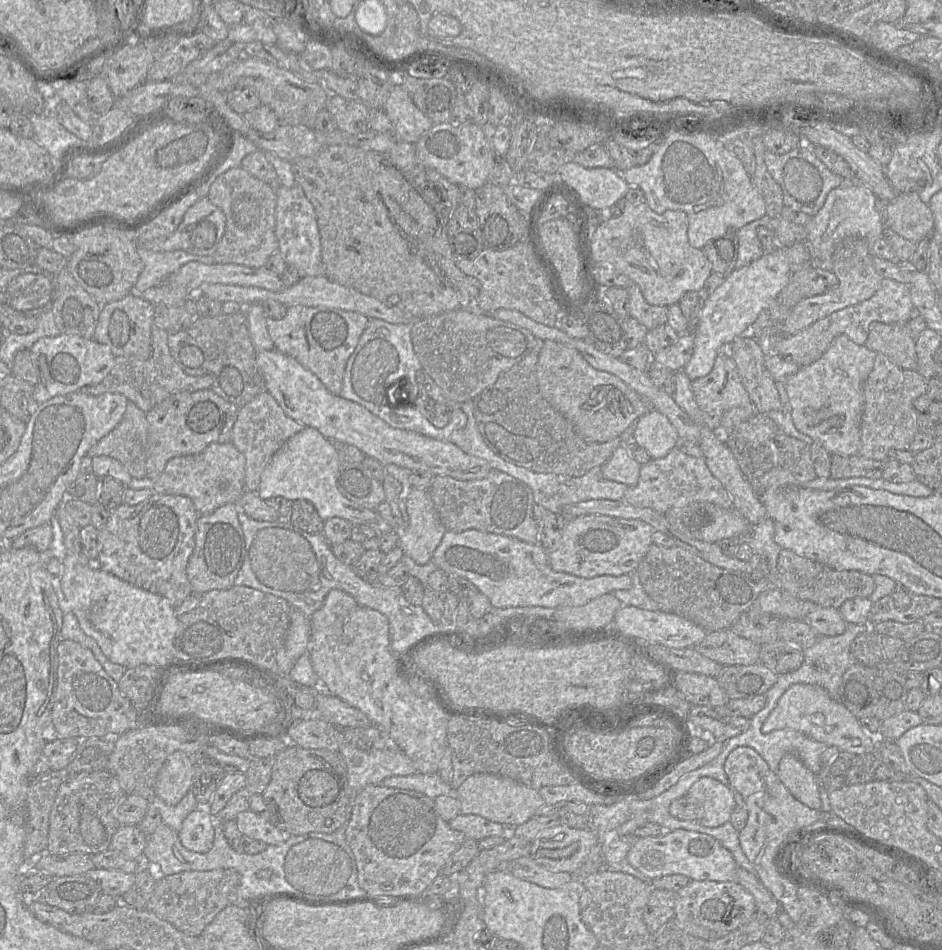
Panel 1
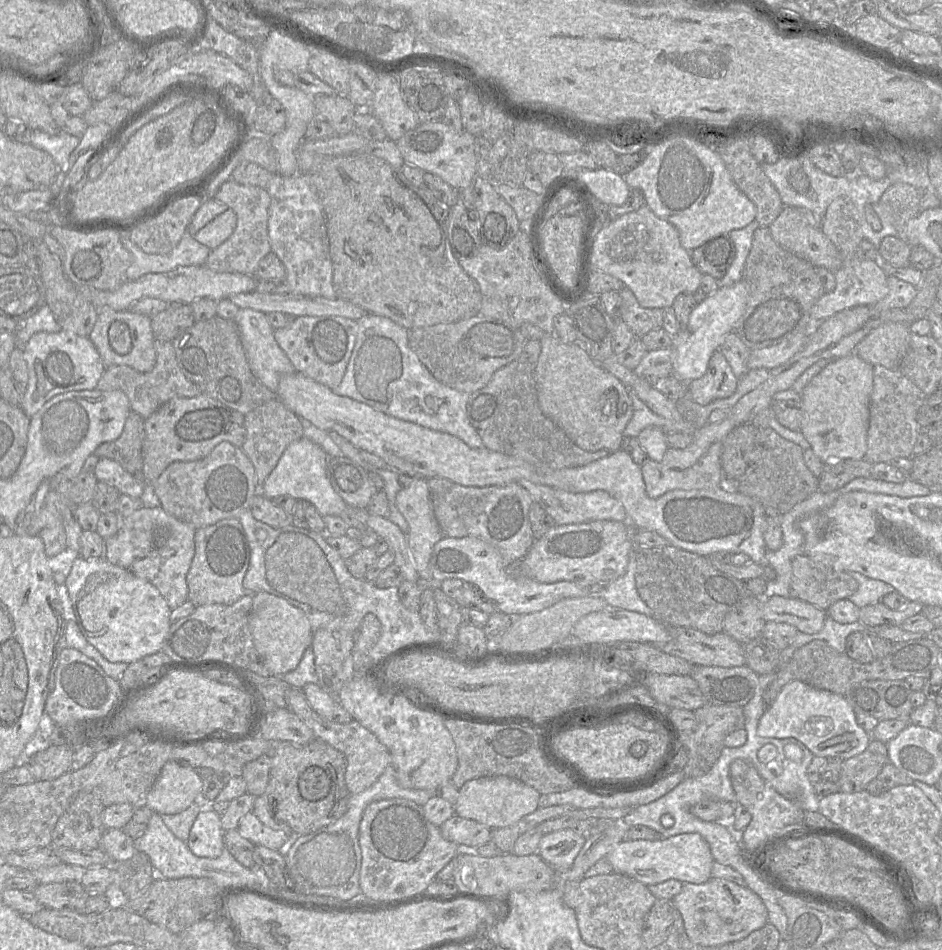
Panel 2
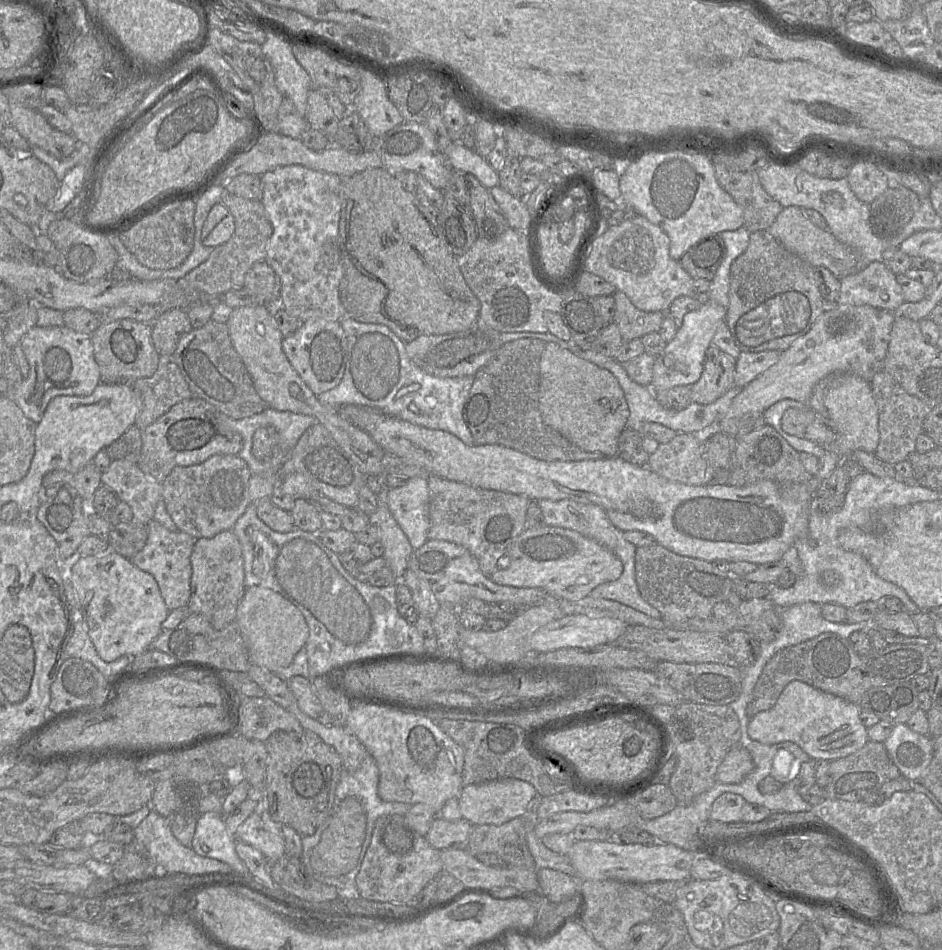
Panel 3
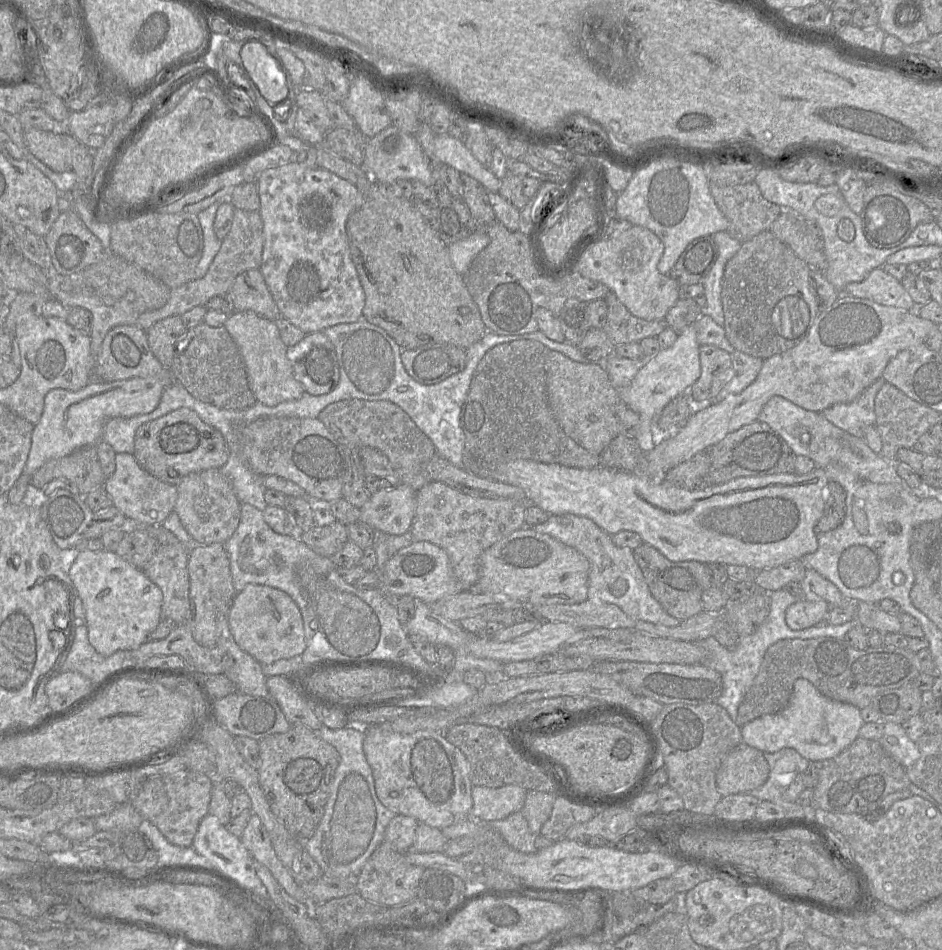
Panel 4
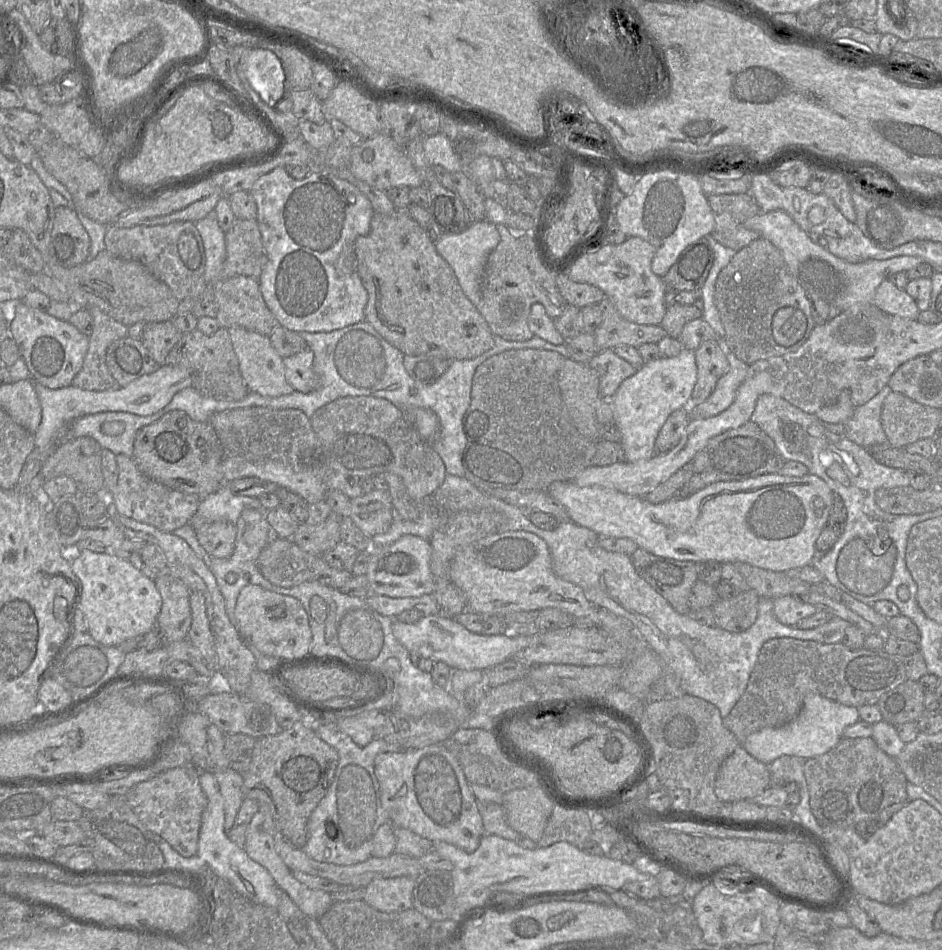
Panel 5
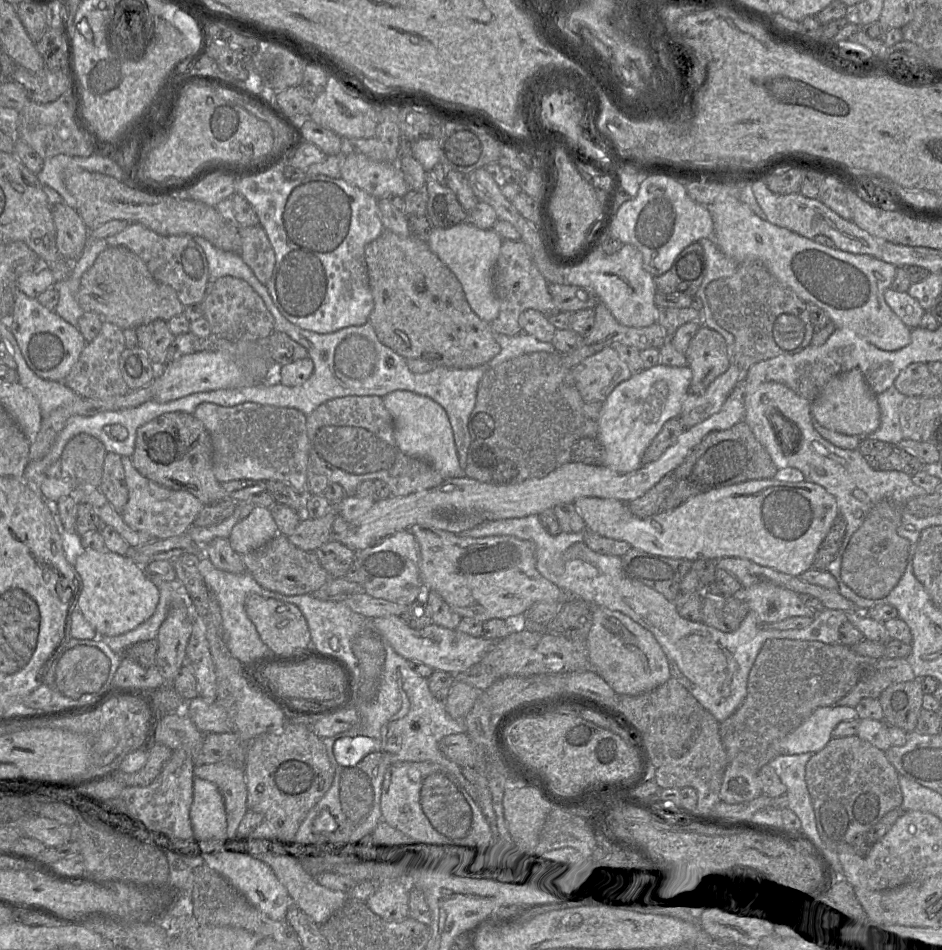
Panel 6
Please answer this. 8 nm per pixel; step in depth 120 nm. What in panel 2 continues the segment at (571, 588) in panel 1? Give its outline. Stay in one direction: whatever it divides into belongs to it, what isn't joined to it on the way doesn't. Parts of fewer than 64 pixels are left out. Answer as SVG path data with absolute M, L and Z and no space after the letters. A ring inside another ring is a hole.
M444 536L433 549L429 570L436 582L461 579L476 587L487 599L494 601L498 611L511 615L524 615L542 611L565 598L598 595L611 582L598 582L591 586L578 586L570 581L541 583L524 576L514 576L504 566L500 553L491 545L475 537L452 538Z

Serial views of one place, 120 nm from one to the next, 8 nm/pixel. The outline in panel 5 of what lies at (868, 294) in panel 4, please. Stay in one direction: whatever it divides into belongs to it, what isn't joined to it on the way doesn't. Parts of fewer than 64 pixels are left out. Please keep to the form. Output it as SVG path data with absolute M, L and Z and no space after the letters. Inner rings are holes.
M888 279L882 281L877 287L873 304L884 313L905 319L917 319L920 313L916 301Z

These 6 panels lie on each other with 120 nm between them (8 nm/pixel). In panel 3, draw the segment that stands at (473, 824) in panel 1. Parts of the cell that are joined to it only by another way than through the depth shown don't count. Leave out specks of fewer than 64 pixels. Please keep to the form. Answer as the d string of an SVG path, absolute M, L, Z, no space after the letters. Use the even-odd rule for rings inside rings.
M437 816L425 837L438 850L467 849L471 830L472 824L463 818L449 821Z

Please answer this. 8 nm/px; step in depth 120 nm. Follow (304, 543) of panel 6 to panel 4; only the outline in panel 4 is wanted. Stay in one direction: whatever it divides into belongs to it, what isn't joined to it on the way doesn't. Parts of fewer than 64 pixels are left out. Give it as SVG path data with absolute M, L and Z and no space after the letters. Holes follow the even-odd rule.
M339 521L326 526L313 526L299 538L318 555L331 557L349 541L346 526Z

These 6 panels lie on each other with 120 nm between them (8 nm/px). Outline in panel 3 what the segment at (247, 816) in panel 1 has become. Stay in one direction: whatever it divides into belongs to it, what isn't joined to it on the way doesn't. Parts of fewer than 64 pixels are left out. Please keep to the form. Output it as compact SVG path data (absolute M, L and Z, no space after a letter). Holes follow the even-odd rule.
M260 811L253 812L238 827L235 838L259 850L268 862L275 862L285 855L281 838L264 829Z

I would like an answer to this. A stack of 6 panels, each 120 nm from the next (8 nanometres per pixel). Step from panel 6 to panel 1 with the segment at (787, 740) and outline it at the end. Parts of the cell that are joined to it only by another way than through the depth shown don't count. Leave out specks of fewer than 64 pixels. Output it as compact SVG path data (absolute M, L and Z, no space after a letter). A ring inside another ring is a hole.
M793 684L783 693L761 728L764 734L780 729L798 731L827 746L836 746L840 751L856 756L870 753L877 745L875 735L864 733L859 720L840 701L833 700L819 685Z

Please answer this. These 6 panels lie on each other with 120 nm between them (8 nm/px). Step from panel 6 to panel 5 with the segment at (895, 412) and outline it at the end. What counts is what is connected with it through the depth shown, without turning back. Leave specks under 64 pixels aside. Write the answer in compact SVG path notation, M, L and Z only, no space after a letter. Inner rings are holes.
M886 385L878 394L876 394L867 403L855 408L852 417L844 425L844 436L862 447L868 447L874 444L887 443L887 437L881 424L881 411L885 398L892 392L892 389Z

